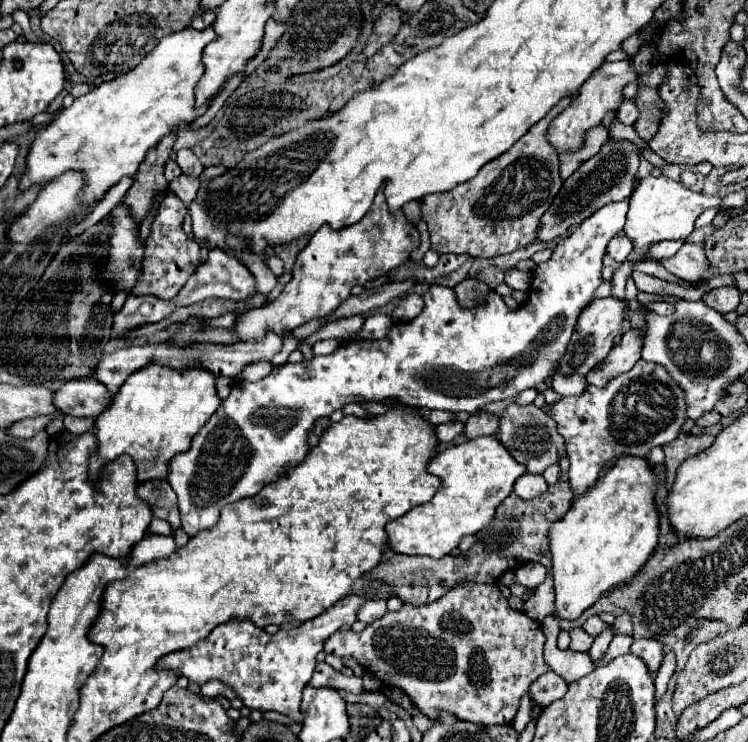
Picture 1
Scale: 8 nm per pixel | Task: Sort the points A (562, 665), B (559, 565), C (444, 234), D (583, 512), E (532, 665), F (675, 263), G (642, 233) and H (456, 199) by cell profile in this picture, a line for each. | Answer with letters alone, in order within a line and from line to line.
A
B D
C H
E
F
G

